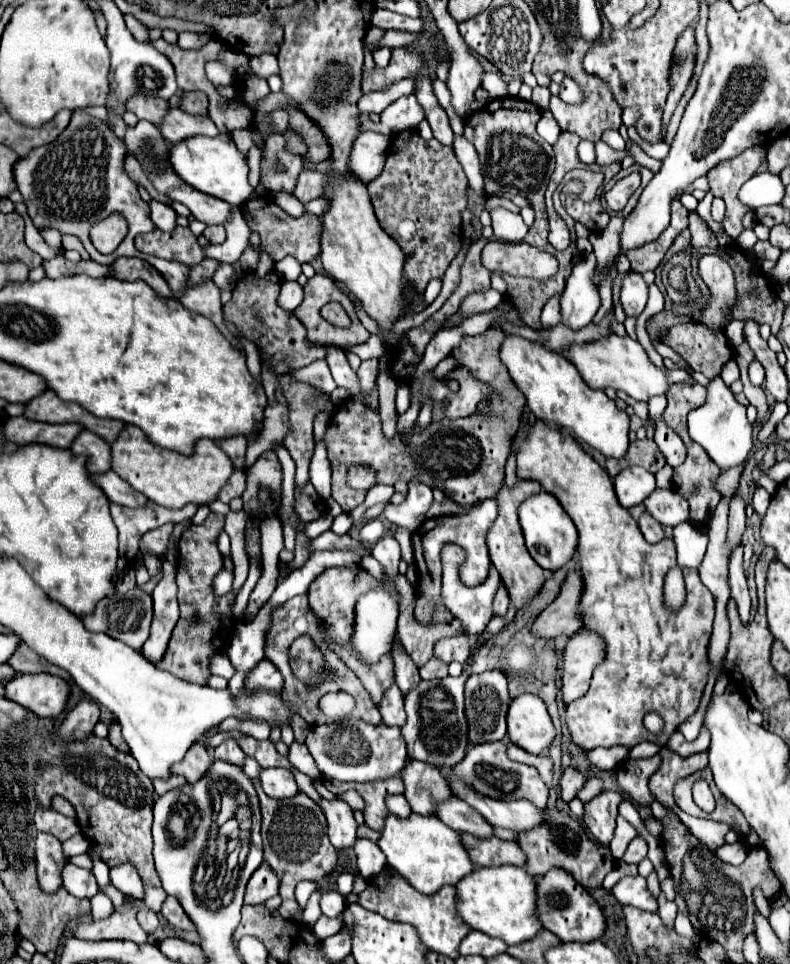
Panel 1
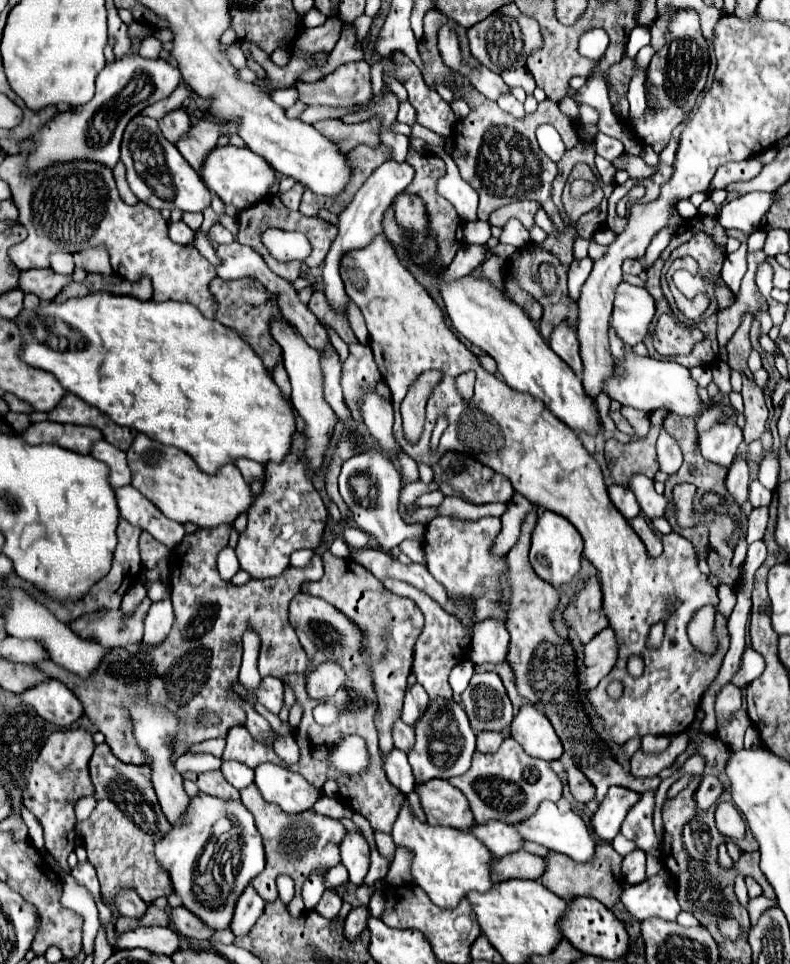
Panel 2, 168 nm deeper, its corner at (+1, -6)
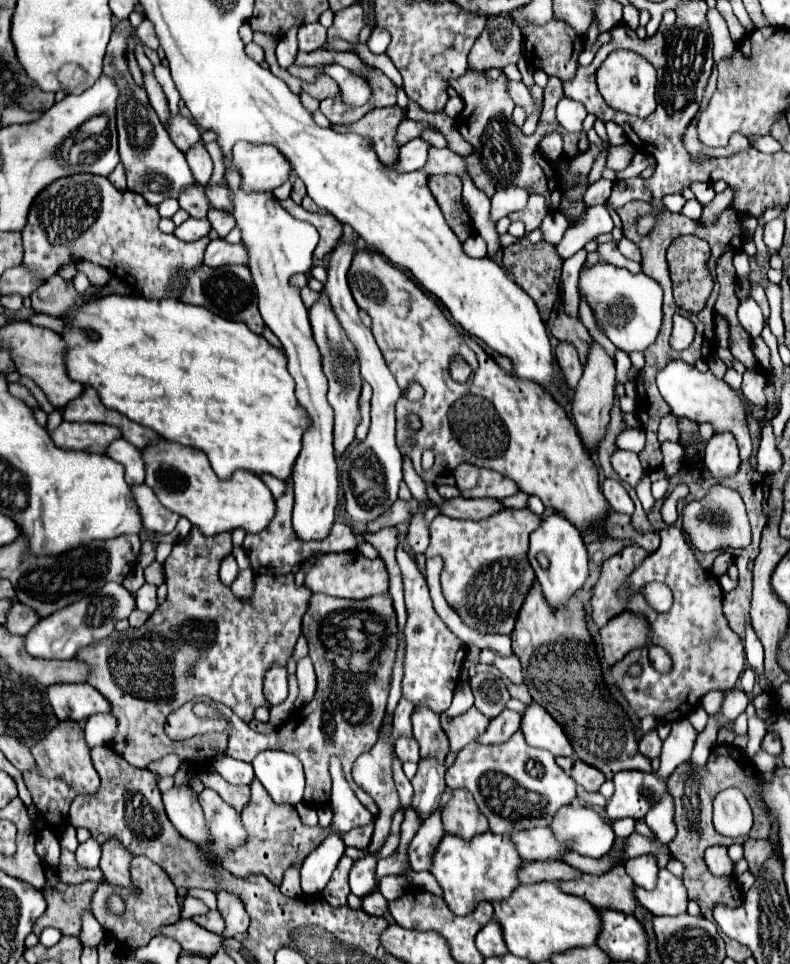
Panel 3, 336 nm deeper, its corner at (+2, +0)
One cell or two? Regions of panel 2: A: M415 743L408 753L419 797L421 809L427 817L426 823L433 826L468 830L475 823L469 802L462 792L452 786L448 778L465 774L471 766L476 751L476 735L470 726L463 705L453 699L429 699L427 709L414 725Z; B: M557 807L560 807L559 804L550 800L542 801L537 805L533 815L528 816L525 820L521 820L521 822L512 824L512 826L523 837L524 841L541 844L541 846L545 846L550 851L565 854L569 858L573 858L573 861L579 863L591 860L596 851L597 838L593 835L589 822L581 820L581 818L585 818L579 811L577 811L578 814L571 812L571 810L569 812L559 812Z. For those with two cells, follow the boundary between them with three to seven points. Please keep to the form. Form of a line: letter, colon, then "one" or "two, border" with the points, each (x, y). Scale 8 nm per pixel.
A: two, border (447, 779), (434, 777), (424, 782), (416, 783)
B: one

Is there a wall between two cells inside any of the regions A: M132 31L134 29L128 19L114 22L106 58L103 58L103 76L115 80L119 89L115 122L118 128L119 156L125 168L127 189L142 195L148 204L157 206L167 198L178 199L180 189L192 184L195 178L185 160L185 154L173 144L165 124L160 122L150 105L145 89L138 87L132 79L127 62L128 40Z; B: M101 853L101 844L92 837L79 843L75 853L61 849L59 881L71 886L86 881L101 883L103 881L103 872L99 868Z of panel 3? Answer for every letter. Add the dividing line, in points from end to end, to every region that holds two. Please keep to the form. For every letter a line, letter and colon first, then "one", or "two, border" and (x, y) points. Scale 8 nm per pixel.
A: one
B: two, border (75, 853), (74, 857), (81, 866), (87, 868), (98, 867)

